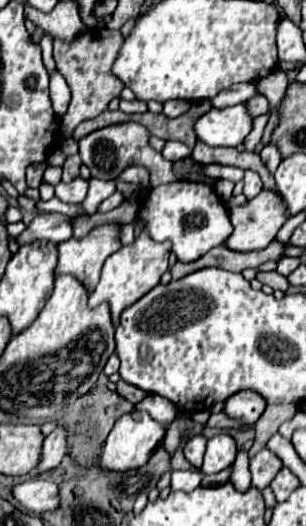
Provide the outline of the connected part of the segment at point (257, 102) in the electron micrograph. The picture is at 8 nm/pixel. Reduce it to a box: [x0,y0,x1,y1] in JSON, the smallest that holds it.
[248,96,270,116]

